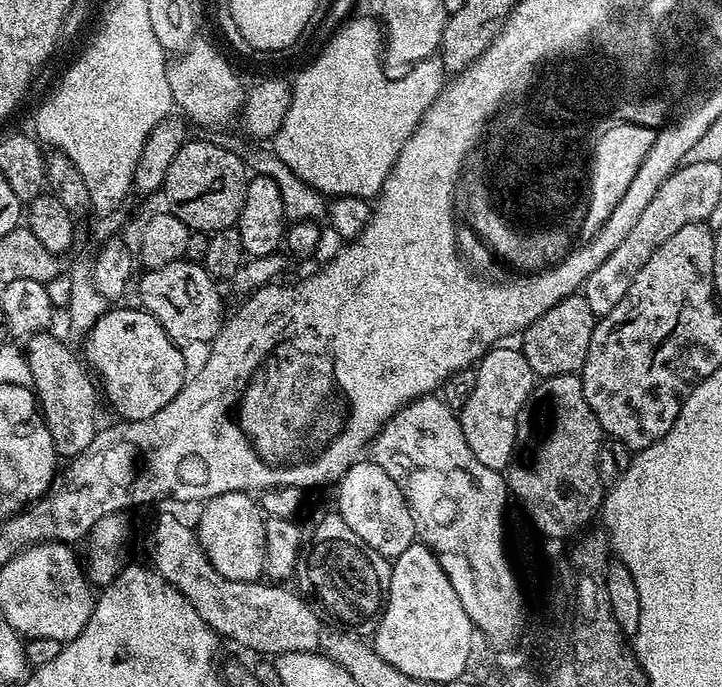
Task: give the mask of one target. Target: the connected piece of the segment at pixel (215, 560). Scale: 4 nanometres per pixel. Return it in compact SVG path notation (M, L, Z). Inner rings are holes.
M227 492L211 496L199 505L200 517L194 520L198 542L210 558L214 570L234 582L257 582L265 575L268 562L266 515L255 495Z

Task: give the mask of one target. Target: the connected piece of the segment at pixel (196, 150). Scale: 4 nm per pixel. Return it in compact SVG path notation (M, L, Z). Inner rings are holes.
M185 139L184 145L174 154L174 162L170 162L170 170L166 170L166 178L162 185L162 197L167 211L186 222L192 232L216 233L235 228L242 214L242 202L246 202L246 186L250 179L250 171L236 150L223 148L212 140Z

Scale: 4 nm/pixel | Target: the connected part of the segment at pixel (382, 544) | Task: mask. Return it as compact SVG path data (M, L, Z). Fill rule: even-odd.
M368 458L357 460L344 471L336 490L335 511L339 512L346 526L350 526L350 530L354 530L354 534L358 534L366 546L374 546L378 554L395 558L402 554L402 550L417 543L418 533L410 506L398 482L394 482L394 478L390 478L382 466L372 463Z

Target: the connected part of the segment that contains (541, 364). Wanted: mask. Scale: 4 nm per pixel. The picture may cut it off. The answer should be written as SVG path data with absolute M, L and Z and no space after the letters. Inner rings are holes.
M583 294L567 296L562 298L562 302L558 302L558 306L550 306L550 310L542 314L542 318L538 318L530 327L524 329L524 341L519 341L518 347L523 352L526 362L530 362L537 377L558 374L575 376L584 369L597 319L594 310L590 310L590 302L586 302Z

